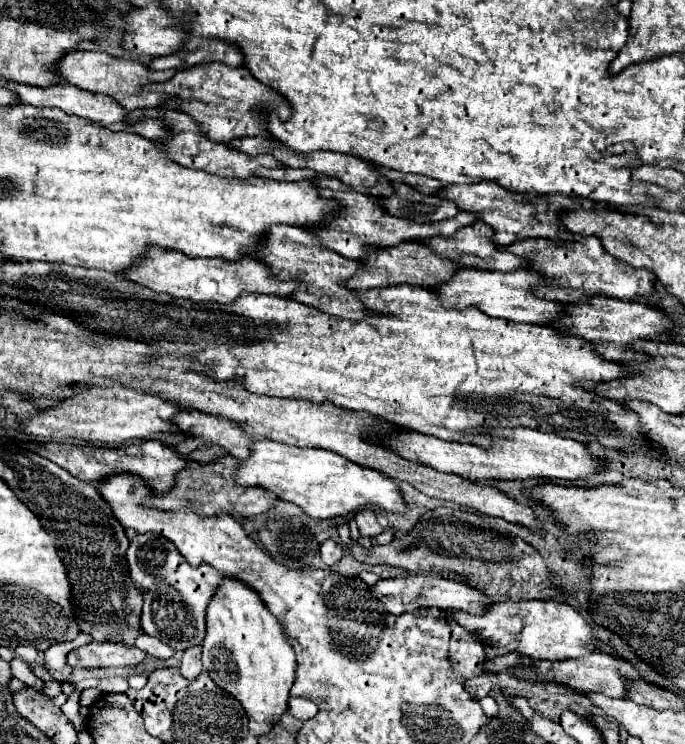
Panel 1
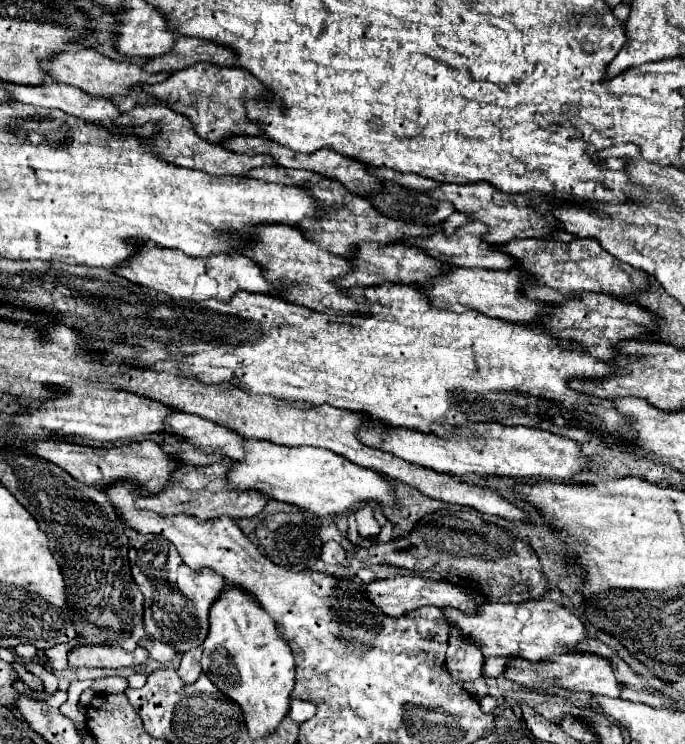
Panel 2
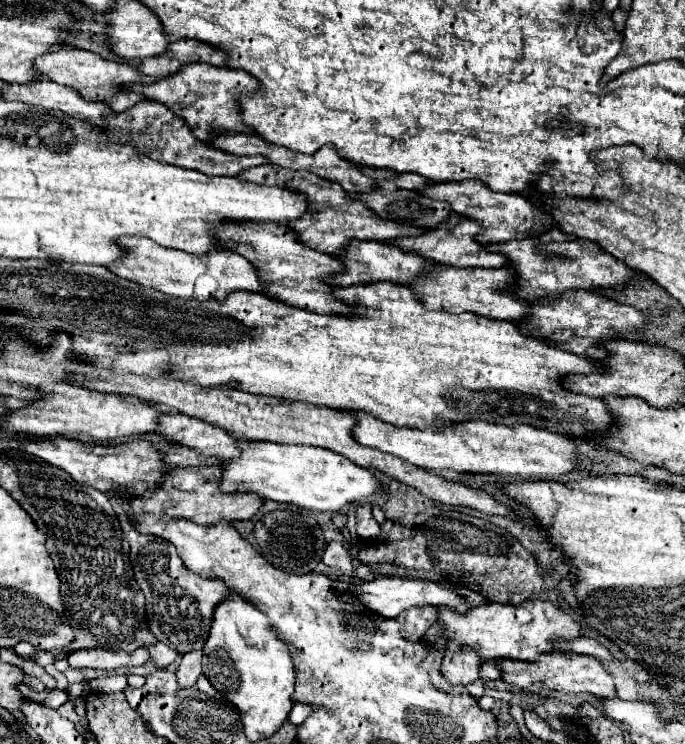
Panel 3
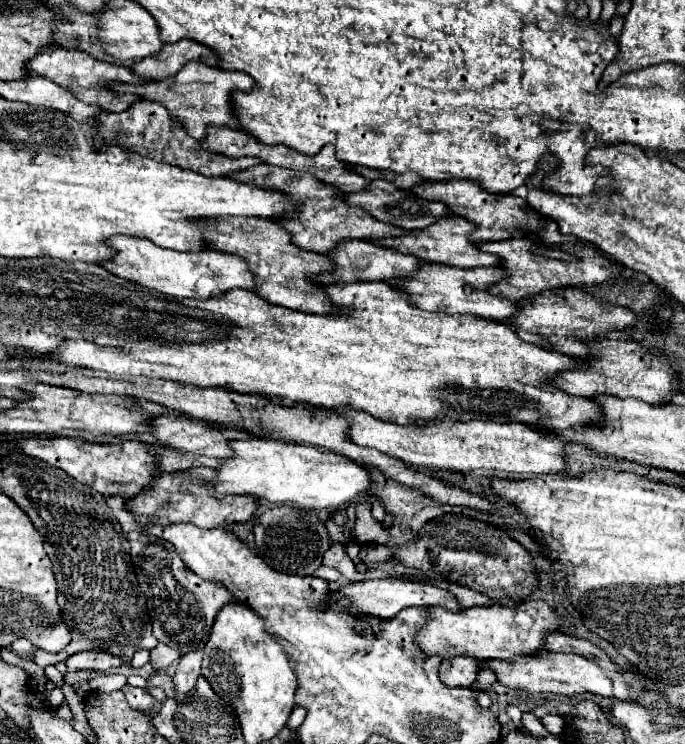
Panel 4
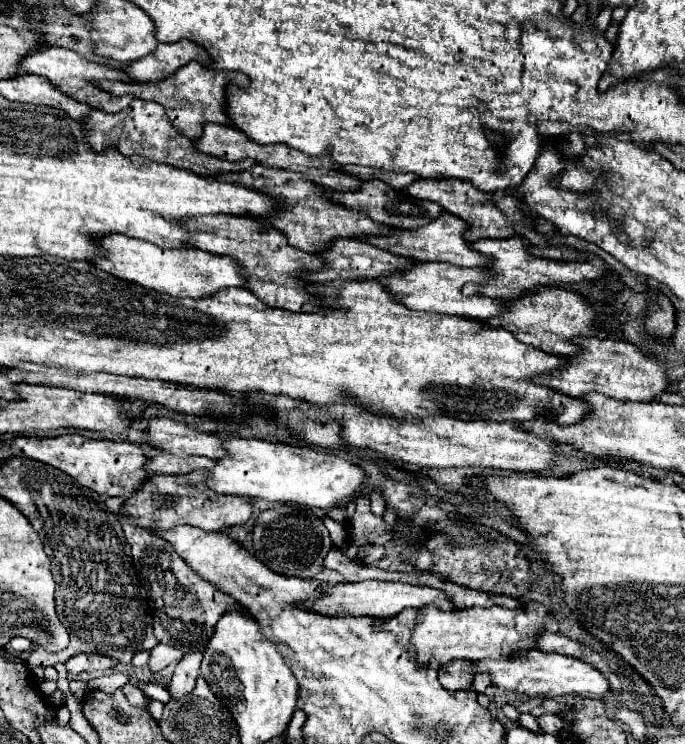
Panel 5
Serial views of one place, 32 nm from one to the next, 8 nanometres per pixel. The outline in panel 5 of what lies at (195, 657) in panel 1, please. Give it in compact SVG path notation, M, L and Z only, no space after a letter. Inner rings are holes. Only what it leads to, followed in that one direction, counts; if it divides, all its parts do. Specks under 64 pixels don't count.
M192 652L192 654L186 654L174 668L174 676L172 676L172 682L170 682L170 696L180 700L184 698L186 694L192 692L194 688L194 682L196 678L200 676L200 662L202 662L202 654L200 652Z

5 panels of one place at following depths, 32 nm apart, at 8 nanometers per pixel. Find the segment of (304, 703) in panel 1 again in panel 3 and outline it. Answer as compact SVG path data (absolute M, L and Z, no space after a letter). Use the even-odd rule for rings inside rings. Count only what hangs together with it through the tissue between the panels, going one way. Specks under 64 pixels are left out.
M294 704L294 708L292 708L292 712L290 712L290 724L294 724L294 726L298 726L298 724L302 724L308 716L310 716L310 708L308 706L304 706L304 704Z

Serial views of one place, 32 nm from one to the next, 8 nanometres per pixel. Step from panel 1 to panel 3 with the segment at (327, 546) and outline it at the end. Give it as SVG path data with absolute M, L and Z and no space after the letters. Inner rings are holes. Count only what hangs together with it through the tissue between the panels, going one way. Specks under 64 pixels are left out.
M330 542L330 544L328 544L328 548L326 548L324 556L322 556L322 562L324 562L326 566L338 568L344 576L348 576L348 578L352 578L352 580L358 578L354 566L352 566L352 558L350 558L348 550L346 550L340 542Z

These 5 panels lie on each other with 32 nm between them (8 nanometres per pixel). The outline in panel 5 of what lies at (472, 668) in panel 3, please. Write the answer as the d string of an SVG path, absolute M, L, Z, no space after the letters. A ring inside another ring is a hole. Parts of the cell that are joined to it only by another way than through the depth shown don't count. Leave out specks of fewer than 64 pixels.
M450 662L448 666L442 666L438 670L438 680L448 692L456 690L470 690L472 688L472 672L470 672L472 662Z

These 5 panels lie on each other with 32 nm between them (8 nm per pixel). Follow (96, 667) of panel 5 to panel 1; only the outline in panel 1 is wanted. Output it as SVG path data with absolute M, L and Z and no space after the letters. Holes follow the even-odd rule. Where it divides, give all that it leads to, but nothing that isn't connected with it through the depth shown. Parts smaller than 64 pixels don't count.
M90 642L68 654L68 666L72 668L96 668L96 666L136 666L146 658L140 648L126 648L112 642Z

